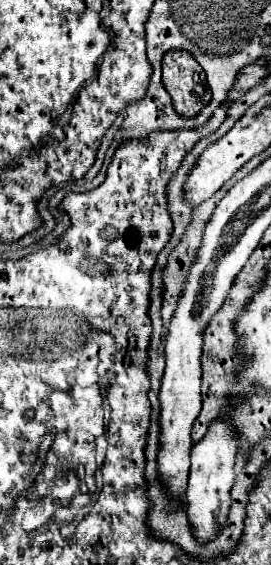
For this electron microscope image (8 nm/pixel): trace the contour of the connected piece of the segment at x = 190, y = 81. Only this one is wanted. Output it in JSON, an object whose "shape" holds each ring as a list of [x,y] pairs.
{"shape":[[[169,51],[169,55],[163,57],[163,85],[173,99],[173,107],[177,111],[177,115],[181,115],[181,117],[199,115],[201,109],[211,101],[211,91],[205,83],[205,71],[185,51]]]}

